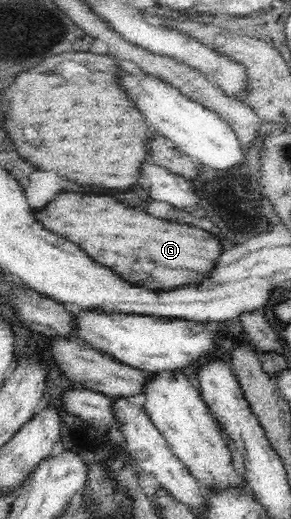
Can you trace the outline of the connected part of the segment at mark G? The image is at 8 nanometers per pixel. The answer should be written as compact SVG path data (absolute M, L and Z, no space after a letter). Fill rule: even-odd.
M62 194L52 204L48 204L42 214L34 212L34 216L46 228L72 242L96 242L78 246L84 248L84 252L88 252L96 262L110 266L126 280L142 284L144 288L196 286L204 280L204 274L208 274L208 278L212 276L212 270L224 252L224 244L216 234L188 224L166 222L144 210L124 204L114 196ZM100 248L114 248L114 252L102 252ZM188 270L196 270L200 276L188 274Z

